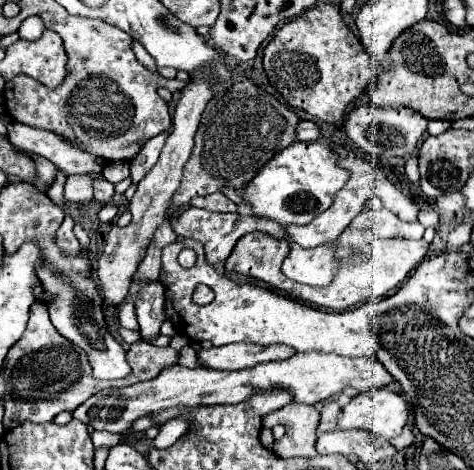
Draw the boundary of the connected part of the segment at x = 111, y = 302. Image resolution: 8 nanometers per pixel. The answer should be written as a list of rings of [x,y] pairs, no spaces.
[[[199,78],[183,90],[181,100],[179,100],[175,114],[173,114],[173,128],[171,128],[171,134],[169,134],[163,150],[161,150],[161,156],[159,156],[157,164],[151,168],[151,172],[137,184],[137,192],[129,202],[129,212],[133,214],[131,224],[125,228],[115,226],[107,234],[105,248],[103,248],[103,252],[95,264],[95,278],[99,282],[105,306],[117,306],[127,296],[129,286],[131,286],[131,276],[135,274],[139,262],[143,260],[147,246],[153,240],[153,232],[163,222],[163,216],[165,216],[165,210],[171,202],[173,192],[179,188],[179,182],[183,176],[183,166],[187,162],[187,156],[191,156],[193,136],[197,132],[201,114],[203,114],[207,102],[213,98],[213,94],[215,94],[215,88],[207,78]]]

